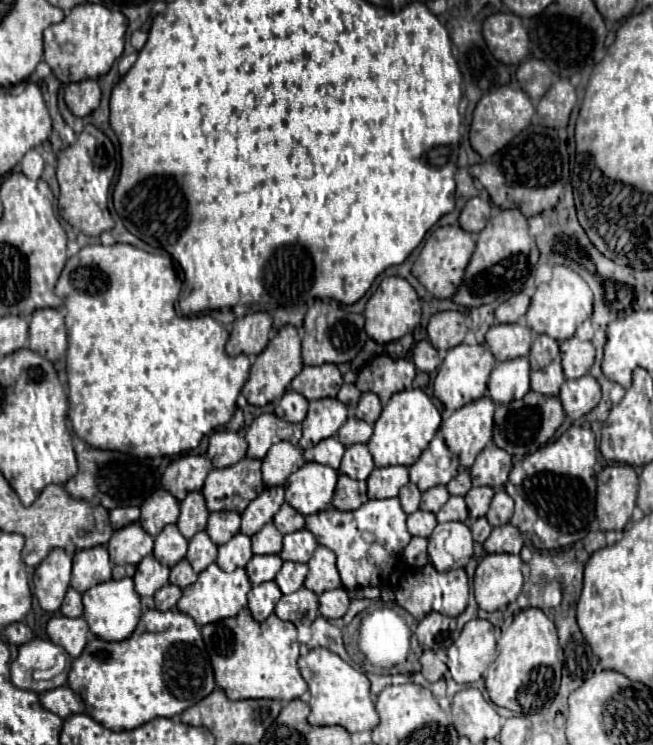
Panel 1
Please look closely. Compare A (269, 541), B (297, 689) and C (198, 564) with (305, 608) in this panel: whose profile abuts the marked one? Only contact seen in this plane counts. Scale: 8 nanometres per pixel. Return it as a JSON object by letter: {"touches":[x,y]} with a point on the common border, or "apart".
{"A":"apart","B":{"touches":[284,619]},"C":"apart"}

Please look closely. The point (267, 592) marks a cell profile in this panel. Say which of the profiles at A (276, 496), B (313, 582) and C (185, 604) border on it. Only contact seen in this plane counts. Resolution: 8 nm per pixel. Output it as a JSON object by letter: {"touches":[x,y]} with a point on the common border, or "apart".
{"A":"apart","B":"apart","C":{"touches":[247,595]}}

